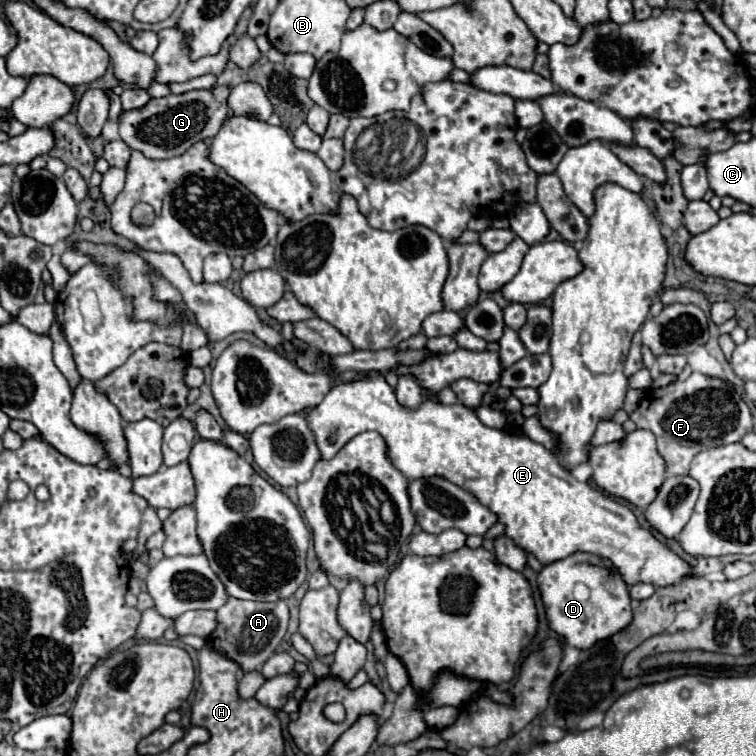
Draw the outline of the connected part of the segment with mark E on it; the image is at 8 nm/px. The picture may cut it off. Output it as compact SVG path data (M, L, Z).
M370 370L364 372L364 378L334 384L330 392L324 396L324 400L316 408L312 408L304 418L310 424L310 430L314 432L320 458L324 460L334 458L346 446L346 440L352 440L354 436L366 430L378 432L386 442L388 460L408 480L424 476L444 476L446 480L470 490L482 504L486 504L494 514L498 514L498 522L506 524L506 536L512 538L526 552L532 552L542 564L562 560L574 552L590 552L608 558L618 568L628 586L634 586L638 582L668 586L678 584L682 578L690 574L690 566L684 560L680 560L672 550L668 550L662 542L658 542L650 530L644 530L638 524L636 516L630 512L630 508L610 500L600 490L592 488L588 482L578 482L560 464L560 460L542 444L532 442L530 438L520 438L484 426L476 412L460 402L442 404L436 400L424 400L414 410L406 408L398 404L396 392L386 382L384 374Z

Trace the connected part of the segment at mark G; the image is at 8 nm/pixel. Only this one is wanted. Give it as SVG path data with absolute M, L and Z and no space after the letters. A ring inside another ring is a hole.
M214 86L212 90L190 90L186 94L168 94L164 98L152 98L150 104L146 104L146 108L138 108L138 110L122 110L118 116L118 124L120 124L120 138L132 148L132 150L140 150L144 152L148 158L154 160L162 160L162 158L172 158L172 156L180 156L186 152L186 148L190 148L190 144L196 144L198 140L210 140L212 136L216 136L216 132L222 128L226 116L228 116L228 88L224 86Z

